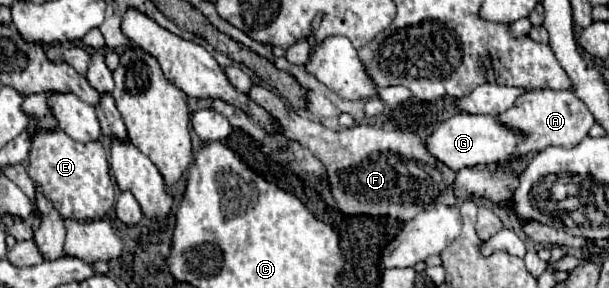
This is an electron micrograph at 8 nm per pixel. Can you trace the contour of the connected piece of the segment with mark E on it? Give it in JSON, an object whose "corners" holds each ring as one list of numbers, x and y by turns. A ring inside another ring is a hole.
{"corners":[[60,129,38,131,26,159,26,173,62,217,74,221,102,219,114,205,114,185,108,173,106,149,100,141,78,143]]}

